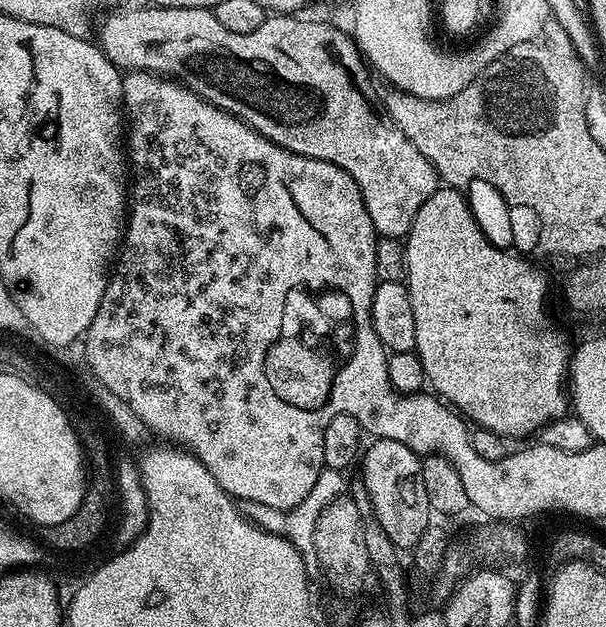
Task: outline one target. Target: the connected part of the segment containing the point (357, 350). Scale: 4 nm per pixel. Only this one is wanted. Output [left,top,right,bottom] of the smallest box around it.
[86,72,472,510]

